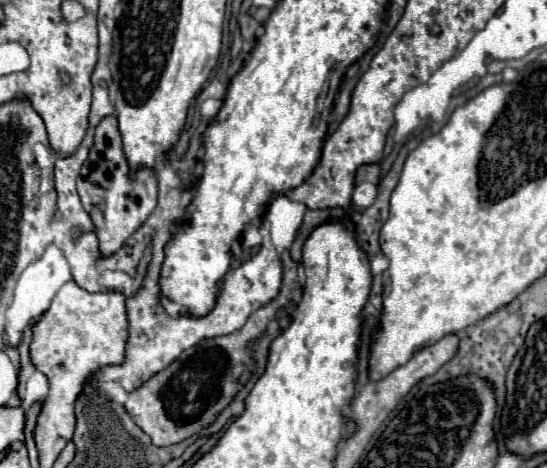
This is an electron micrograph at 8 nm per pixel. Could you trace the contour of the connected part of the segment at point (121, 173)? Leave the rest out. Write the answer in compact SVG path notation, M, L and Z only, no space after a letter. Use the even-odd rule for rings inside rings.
M109 116L97 126L95 144L85 160L81 174L77 178L77 190L81 202L95 224L95 234L99 238L101 256L113 256L125 240L149 218L157 206L157 178L155 170L139 170L137 178L129 178L129 166L121 146L121 134L117 130L117 118Z

